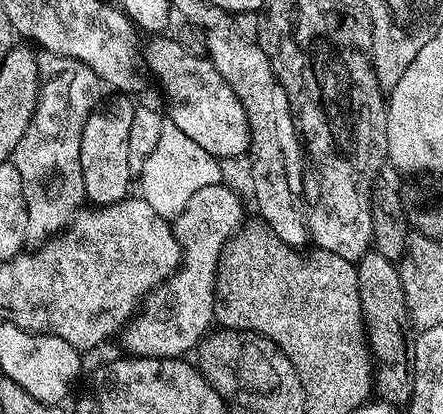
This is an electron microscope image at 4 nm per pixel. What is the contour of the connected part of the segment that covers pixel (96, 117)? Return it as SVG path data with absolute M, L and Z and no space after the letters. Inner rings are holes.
M113 92L109 95L102 97L91 112L91 116L87 116L87 124L83 124L81 141L85 197L97 208L111 206L130 197L129 181L134 181L135 178L127 164L127 136L131 133L131 116L135 102L132 102L134 99L125 93Z

